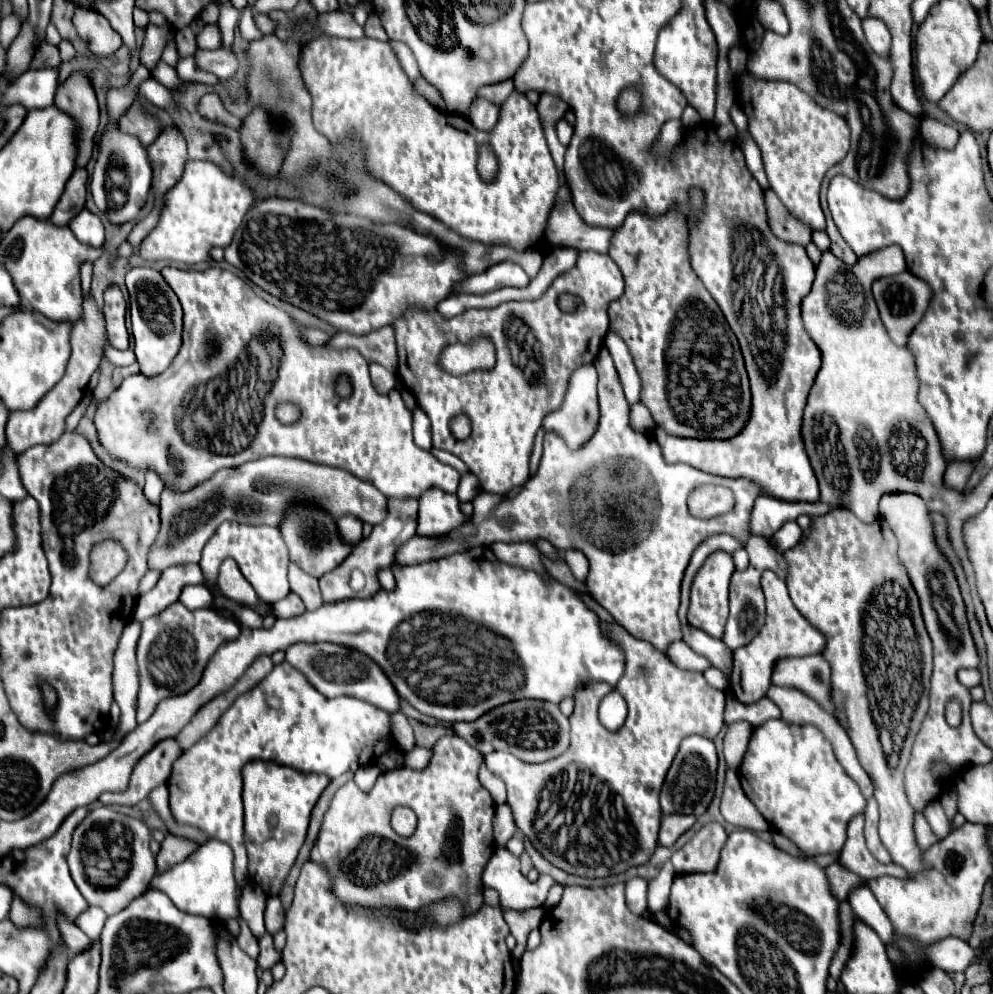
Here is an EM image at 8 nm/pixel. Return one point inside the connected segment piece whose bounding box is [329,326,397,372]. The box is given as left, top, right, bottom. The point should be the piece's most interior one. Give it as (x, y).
(379, 346)

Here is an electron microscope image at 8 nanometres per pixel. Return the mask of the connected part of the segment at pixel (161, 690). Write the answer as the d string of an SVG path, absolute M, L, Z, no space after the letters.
M181 602L165 608L159 616L155 616L155 620L163 626L163 630L161 626L143 622L143 632L137 644L137 664L141 672L137 724L149 720L161 700L189 692L201 680L203 670L215 650L223 642L237 638L241 632L235 620L221 616L215 609L187 610Z

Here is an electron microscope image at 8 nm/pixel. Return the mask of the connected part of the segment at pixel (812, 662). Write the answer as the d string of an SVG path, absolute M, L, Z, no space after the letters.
M821 654L779 660L773 670L773 684L805 692L805 696L815 700L821 708L825 708L825 712L831 712L831 716L837 720L837 710L829 700L831 668Z

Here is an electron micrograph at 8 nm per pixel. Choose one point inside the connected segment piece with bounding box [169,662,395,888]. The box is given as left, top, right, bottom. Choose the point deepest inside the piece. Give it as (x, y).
(301, 728)

